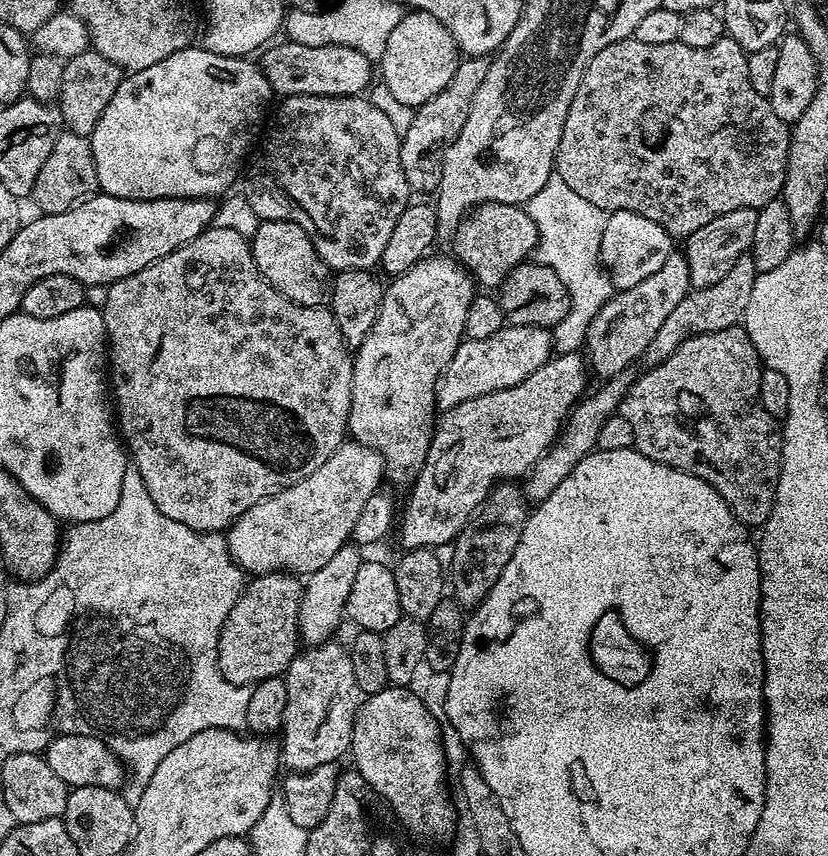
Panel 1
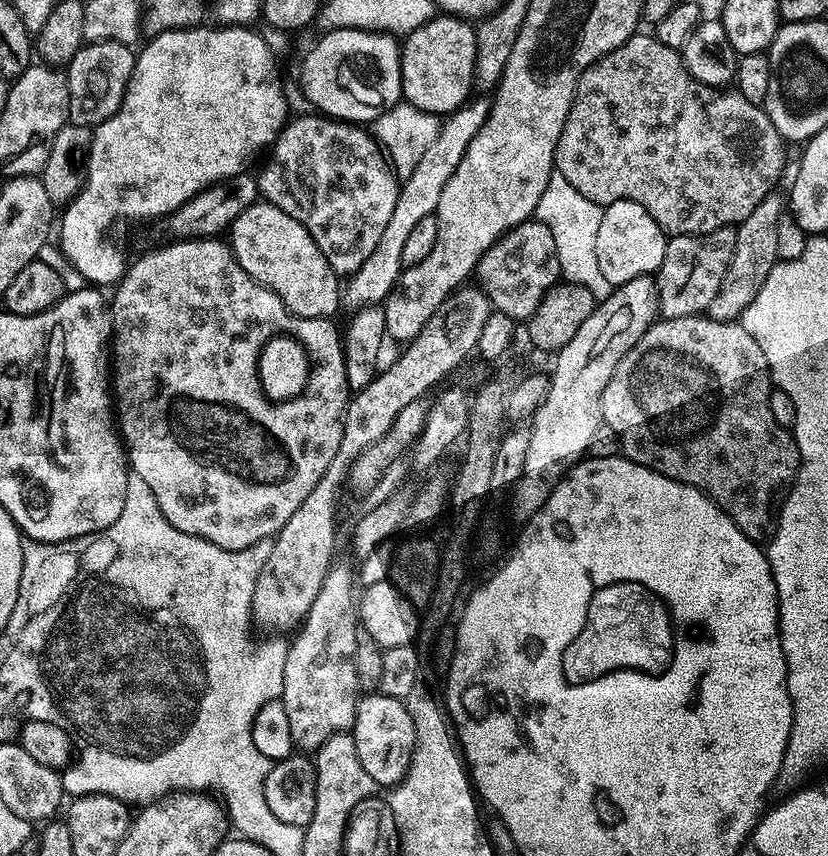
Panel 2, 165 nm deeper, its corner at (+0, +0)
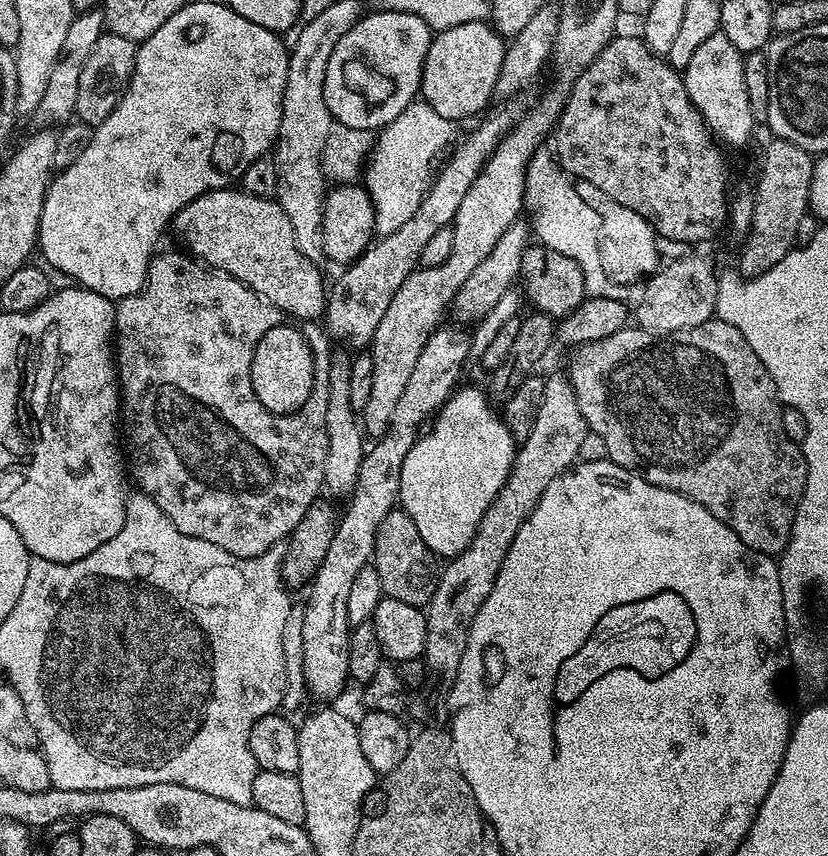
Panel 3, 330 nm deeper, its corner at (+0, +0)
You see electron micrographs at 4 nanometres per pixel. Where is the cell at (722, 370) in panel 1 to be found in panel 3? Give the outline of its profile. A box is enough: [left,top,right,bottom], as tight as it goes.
[566,318,806,558]

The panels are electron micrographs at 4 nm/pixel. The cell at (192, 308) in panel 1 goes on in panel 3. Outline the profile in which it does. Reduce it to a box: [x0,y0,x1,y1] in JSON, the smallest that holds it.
[114,252,334,558]

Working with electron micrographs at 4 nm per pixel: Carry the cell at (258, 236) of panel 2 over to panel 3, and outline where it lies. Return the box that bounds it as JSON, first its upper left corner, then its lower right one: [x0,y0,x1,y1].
[174,187,326,322]

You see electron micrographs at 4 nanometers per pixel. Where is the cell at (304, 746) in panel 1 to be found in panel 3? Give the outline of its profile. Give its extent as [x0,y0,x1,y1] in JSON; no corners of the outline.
[301,326,470,702]

